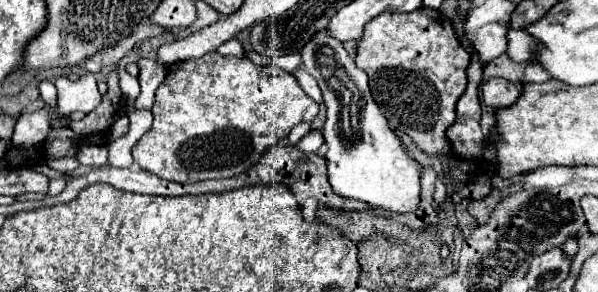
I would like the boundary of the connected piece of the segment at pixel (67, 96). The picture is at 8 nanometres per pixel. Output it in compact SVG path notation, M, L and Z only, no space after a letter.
M84 75L78 81L72 81L72 85L64 85L64 77L58 77L56 89L58 89L58 111L64 115L70 115L72 111L90 113L102 101L94 75Z

